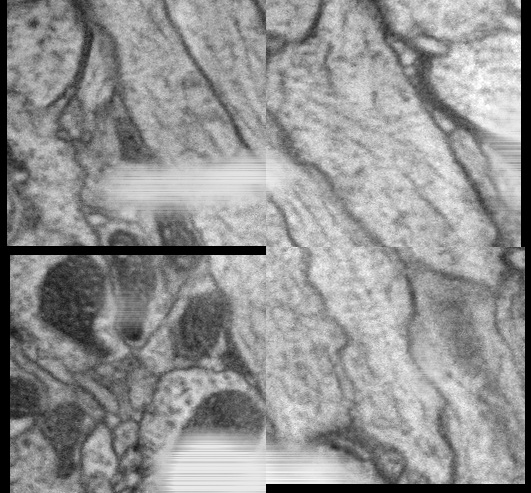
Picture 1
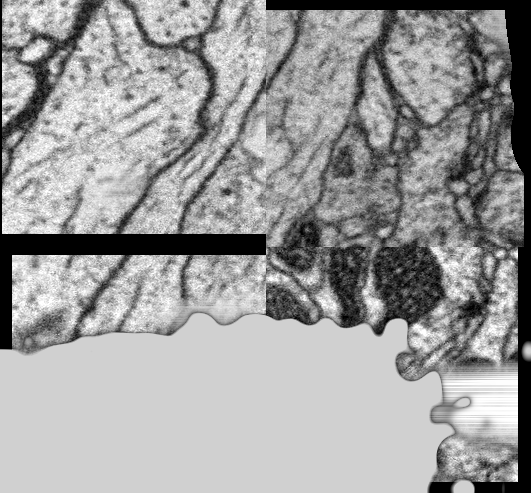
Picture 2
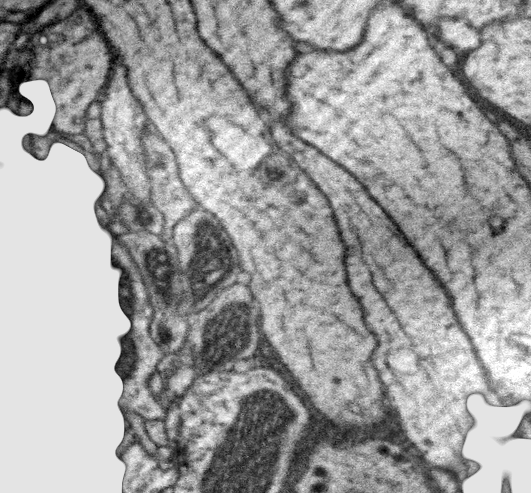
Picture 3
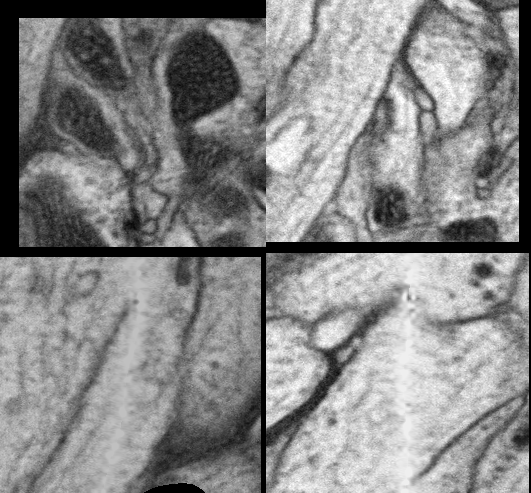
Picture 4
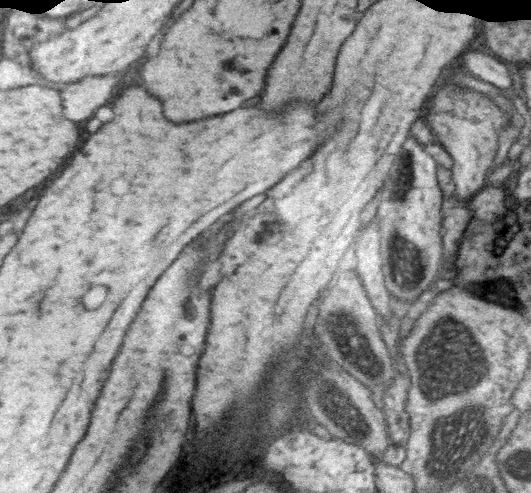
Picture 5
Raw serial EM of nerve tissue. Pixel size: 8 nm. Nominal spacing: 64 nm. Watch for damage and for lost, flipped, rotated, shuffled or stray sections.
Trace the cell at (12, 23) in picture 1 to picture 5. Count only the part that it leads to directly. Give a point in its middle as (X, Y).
(468, 124)

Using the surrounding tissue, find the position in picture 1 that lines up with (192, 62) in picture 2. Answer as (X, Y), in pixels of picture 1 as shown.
(267, 61)

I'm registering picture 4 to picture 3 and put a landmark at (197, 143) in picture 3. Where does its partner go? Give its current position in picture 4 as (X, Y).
(325, 143)

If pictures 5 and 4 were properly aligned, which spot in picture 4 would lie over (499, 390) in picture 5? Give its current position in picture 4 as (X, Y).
(251, 108)

